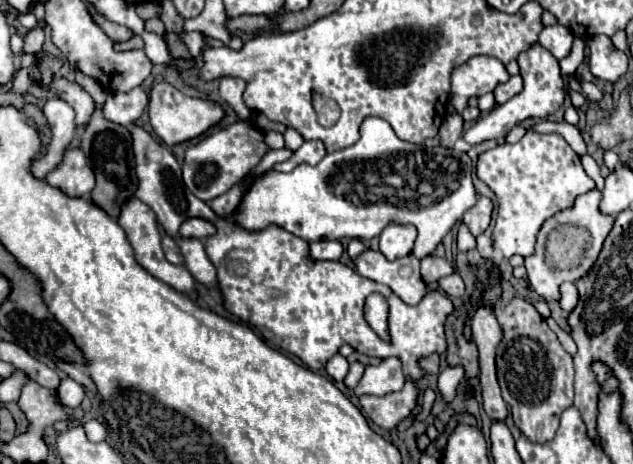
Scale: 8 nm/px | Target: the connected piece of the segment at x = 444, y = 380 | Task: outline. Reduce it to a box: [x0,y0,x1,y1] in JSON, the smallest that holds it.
[438,366,464,402]

